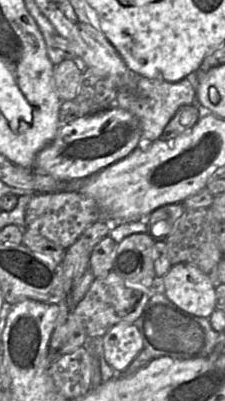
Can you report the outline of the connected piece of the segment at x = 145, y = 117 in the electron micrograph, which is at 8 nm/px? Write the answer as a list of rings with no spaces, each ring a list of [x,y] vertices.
[[[135,77],[132,83],[117,89],[114,106],[132,113],[139,121],[142,138],[151,142],[158,140],[177,110],[185,105],[196,102],[196,88],[187,78],[178,82]]]

